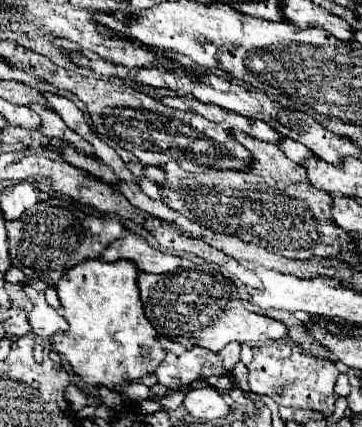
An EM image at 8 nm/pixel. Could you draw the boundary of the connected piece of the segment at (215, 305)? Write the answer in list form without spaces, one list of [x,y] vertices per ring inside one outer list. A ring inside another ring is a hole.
[[[180,267],[168,275],[140,273],[138,287],[144,303],[148,321],[156,327],[160,335],[178,341],[184,347],[206,347],[210,351],[220,351],[230,341],[256,343],[268,339],[282,339],[288,327],[266,315],[248,311],[242,305],[240,295],[230,279],[220,271],[208,267]]]

